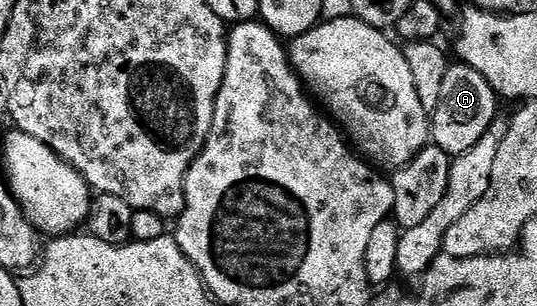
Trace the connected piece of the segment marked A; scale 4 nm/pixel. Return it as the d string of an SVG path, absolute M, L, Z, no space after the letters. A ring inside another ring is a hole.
M463 63L449 64L446 79L442 83L442 95L438 95L438 107L431 110L430 113L431 144L437 145L449 155L470 151L470 147L474 147L474 143L478 143L478 139L482 139L482 135L486 135L486 131L496 120L498 116L496 101L498 102L498 94L474 67Z

